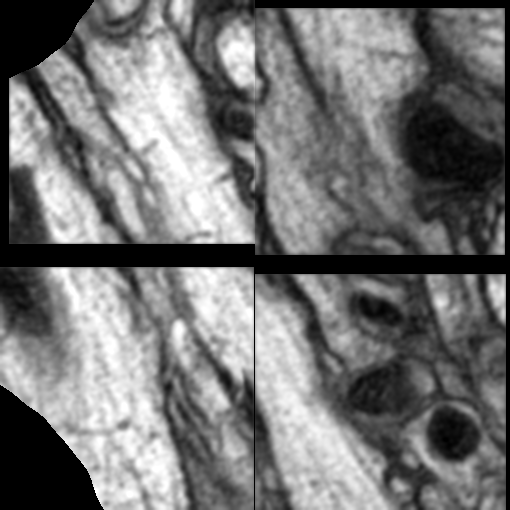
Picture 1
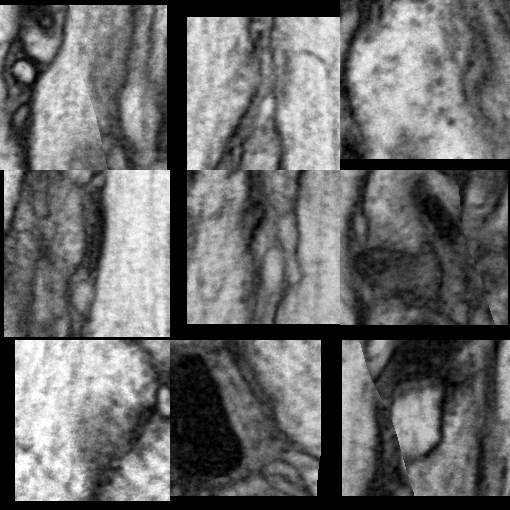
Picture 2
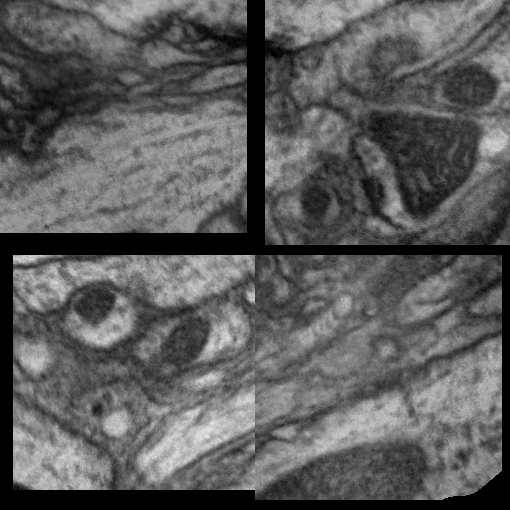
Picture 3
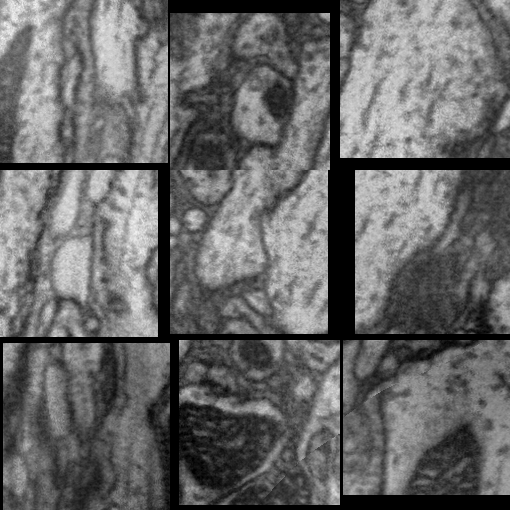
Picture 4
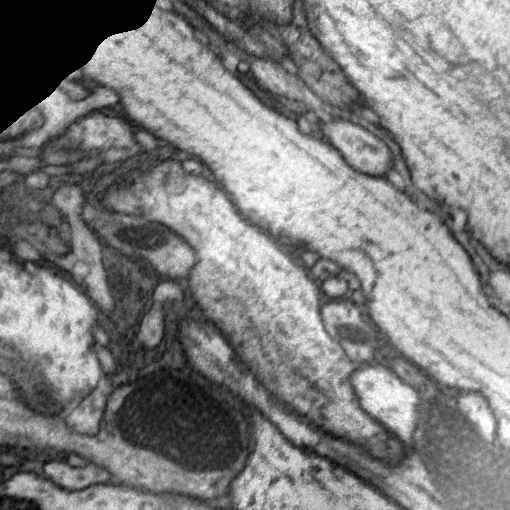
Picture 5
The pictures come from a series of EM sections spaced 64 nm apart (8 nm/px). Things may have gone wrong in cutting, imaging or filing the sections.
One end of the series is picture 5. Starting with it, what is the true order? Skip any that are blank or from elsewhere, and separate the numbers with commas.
5, 2, 1, 4, 3

